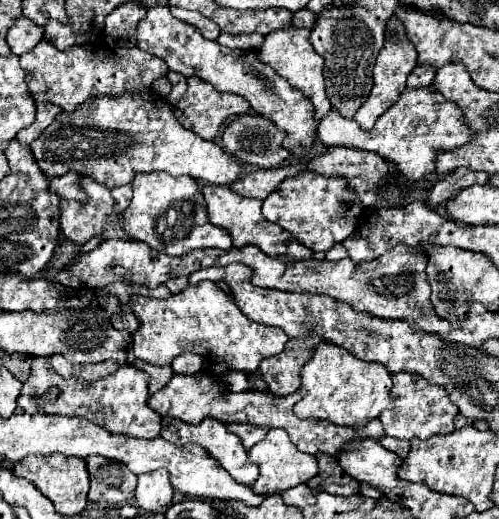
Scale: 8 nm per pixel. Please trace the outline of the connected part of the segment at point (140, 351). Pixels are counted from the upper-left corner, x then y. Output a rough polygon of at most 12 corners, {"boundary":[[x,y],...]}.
{"boundary":[[213,281],[131,297],[133,353],[189,351],[253,373],[289,341],[245,317]]}

